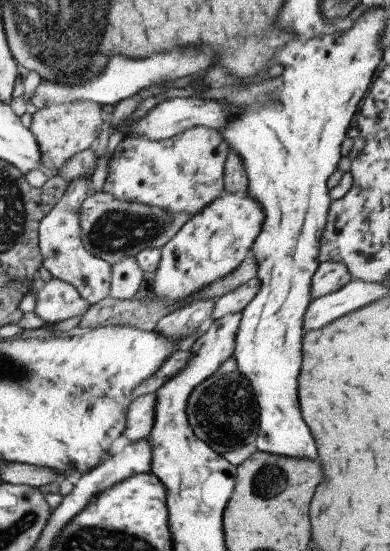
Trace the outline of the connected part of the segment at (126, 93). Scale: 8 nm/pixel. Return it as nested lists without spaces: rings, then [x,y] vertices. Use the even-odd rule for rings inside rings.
[[[178,50],[178,52],[166,52],[160,56],[150,56],[146,60],[126,60],[122,56],[114,56],[110,60],[110,66],[106,66],[104,76],[98,74],[96,78],[90,78],[84,84],[60,84],[54,80],[42,80],[33,96],[27,99],[27,104],[32,104],[34,108],[41,109],[51,103],[64,104],[78,100],[90,100],[96,104],[116,106],[118,102],[126,100],[138,94],[141,90],[146,90],[150,84],[174,80],[174,78],[184,78],[190,74],[198,74],[210,66],[210,50]]]

